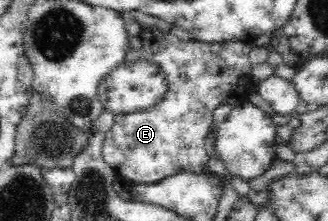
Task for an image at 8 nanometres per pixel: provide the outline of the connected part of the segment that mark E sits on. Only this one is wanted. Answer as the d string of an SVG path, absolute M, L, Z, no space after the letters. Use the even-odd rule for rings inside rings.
M142 25L140 31L138 37L141 38L141 47L137 51L130 50L126 54L125 61L146 58L162 66L168 76L169 92L150 113L140 112L114 117L114 125L107 133L102 145L103 159L107 165L111 166L111 169L115 170L115 176L122 181L131 181L134 186L157 184L177 173L204 175L207 173L206 164L209 161L209 153L205 149L205 138L213 125L213 112L221 105L225 105L231 94L237 93L237 89L243 89L247 95L251 87L250 54L254 46L241 41L215 44L197 40L185 42L169 31L163 32L157 29L155 25Z

